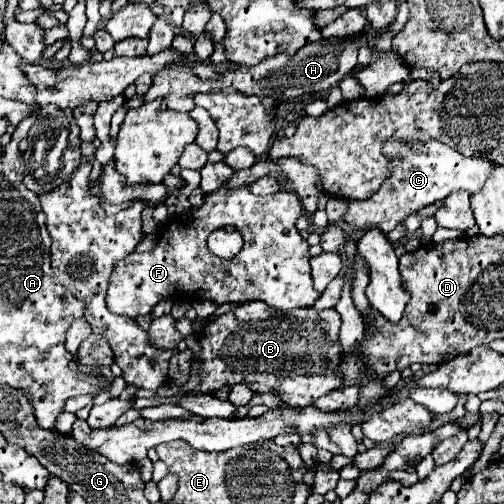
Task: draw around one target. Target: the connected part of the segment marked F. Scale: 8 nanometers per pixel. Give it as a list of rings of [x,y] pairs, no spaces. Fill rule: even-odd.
[[[250,186],[220,188],[216,192],[210,192],[204,196],[202,206],[190,208],[186,214],[182,214],[182,218],[176,224],[160,230],[162,238],[158,240],[154,250],[148,250],[142,254],[132,252],[114,268],[108,296],[106,296],[108,310],[120,316],[138,318],[148,314],[152,306],[156,306],[160,300],[184,298],[184,296],[206,298],[206,300],[212,300],[214,304],[242,304],[246,300],[260,300],[278,312],[312,306],[320,294],[314,292],[312,288],[308,242],[300,236],[296,228],[296,220],[300,216],[302,216],[302,204],[294,192],[280,190],[274,196],[260,196],[260,198],[250,192]],[[228,224],[236,226],[244,236],[244,248],[232,260],[224,260],[210,254],[206,246],[208,234]]]

